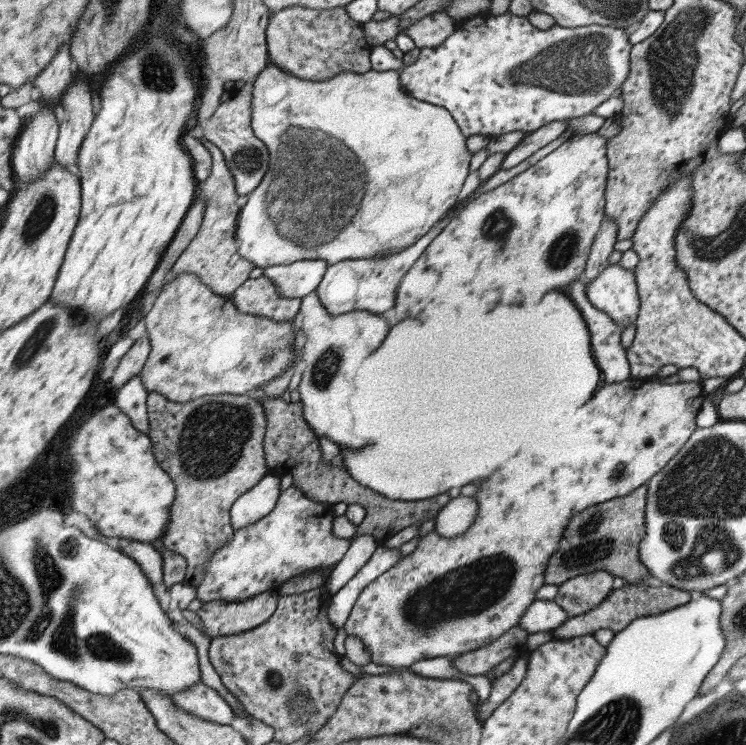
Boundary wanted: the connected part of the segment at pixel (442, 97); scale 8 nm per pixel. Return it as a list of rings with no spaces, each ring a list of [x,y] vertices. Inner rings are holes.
[[[506,11],[501,15],[485,14],[483,16],[474,16],[470,19],[462,21],[458,28],[442,42],[441,46],[422,48],[419,50],[419,56],[413,64],[405,66],[403,59],[395,58],[392,51],[385,48],[384,45],[376,46],[370,51],[369,60],[371,68],[375,72],[385,72],[386,70],[399,70],[399,80],[401,87],[405,92],[408,92],[412,97],[418,100],[429,102],[435,106],[441,107],[450,112],[453,120],[458,124],[462,134],[466,138],[476,134],[500,136],[514,131],[525,132],[529,134],[542,128],[542,126],[555,122],[556,120],[570,120],[590,115],[594,110],[608,100],[610,96],[615,94],[616,90],[622,87],[622,84],[627,80],[630,69],[630,54],[632,45],[629,41],[629,32],[631,28],[618,28],[614,26],[584,26],[576,28],[566,28],[563,26],[554,25],[548,30],[538,30],[532,26],[530,20],[524,16],[514,16],[514,14]]]

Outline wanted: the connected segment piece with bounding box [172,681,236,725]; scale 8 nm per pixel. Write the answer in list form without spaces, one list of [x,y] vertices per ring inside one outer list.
[[[202,681],[194,684],[188,690],[180,690],[178,694],[172,696],[172,700],[174,700],[174,704],[178,704],[178,708],[194,714],[196,718],[202,718],[202,720],[208,720],[208,722],[216,722],[216,724],[236,724],[236,714],[232,713],[233,708],[215,689],[208,687]]]

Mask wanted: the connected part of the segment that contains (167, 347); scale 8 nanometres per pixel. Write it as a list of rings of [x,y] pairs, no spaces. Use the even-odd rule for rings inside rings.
[[[180,274],[178,278],[174,280],[166,281],[164,286],[162,286],[160,294],[156,297],[152,308],[146,313],[146,316],[143,318],[146,323],[146,334],[149,337],[149,342],[151,344],[151,351],[142,366],[139,377],[146,390],[156,391],[162,393],[169,401],[186,403],[194,399],[210,396],[210,395],[219,395],[219,394],[233,394],[233,395],[244,395],[253,393],[253,391],[259,391],[266,382],[278,378],[280,374],[284,374],[290,366],[292,366],[292,360],[294,360],[294,352],[296,352],[296,347],[294,347],[294,342],[299,342],[299,345],[302,348],[303,336],[300,331],[296,331],[296,328],[293,326],[292,322],[275,322],[271,320],[270,317],[263,317],[260,315],[254,316],[253,314],[243,313],[238,311],[233,300],[230,296],[222,297],[218,294],[212,292],[208,286],[202,284],[198,280],[196,274]]]

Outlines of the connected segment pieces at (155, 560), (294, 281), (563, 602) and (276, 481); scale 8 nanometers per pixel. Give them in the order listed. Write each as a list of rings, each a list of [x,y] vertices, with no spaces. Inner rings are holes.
[[[125,539],[118,540],[123,554],[132,558],[152,584],[160,584],[163,580],[162,568],[164,568],[164,558],[158,549],[148,546],[146,543],[130,541]]]
[[[296,261],[289,265],[268,266],[263,275],[272,280],[282,297],[302,298],[318,287],[327,268],[326,261]]]
[[[606,570],[580,574],[559,585],[554,602],[561,606],[570,618],[592,610],[604,601],[613,590],[614,576]]]
[[[267,474],[252,489],[236,499],[230,514],[234,531],[256,523],[274,509],[280,496],[280,479],[276,475]]]

